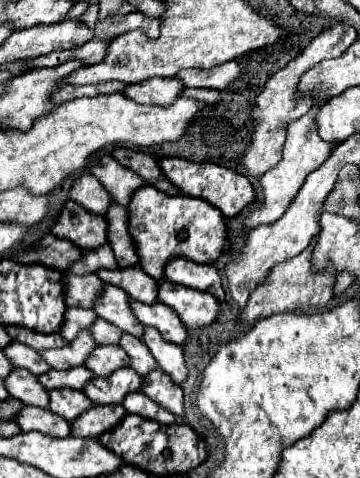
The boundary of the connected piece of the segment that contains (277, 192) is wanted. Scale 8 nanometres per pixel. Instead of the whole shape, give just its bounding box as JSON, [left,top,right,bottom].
[244,109,332,231]

